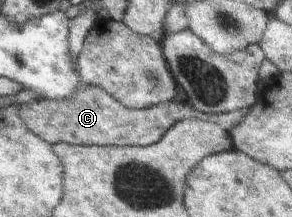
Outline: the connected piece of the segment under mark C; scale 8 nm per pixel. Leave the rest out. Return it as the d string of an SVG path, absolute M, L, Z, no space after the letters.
M87 85L82 89L78 89L68 99L62 101L41 101L31 100L29 103L20 106L18 114L23 119L25 126L34 132L39 138L42 138L50 145L57 143L65 143L68 145L105 145L113 147L146 147L155 144L164 134L167 129L177 121L185 119L199 119L218 124L227 132L234 129L238 124L241 124L243 117L247 114L248 108L242 108L235 112L217 113L210 115L202 113L196 108L193 108L189 102L177 104L175 101L166 102L160 105L150 106L144 109L128 109L118 100L115 100L108 92L102 88Z

